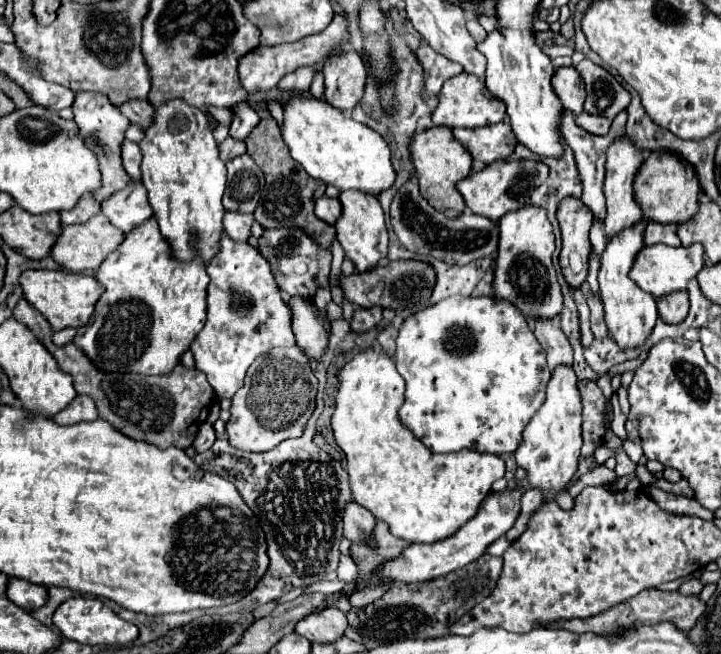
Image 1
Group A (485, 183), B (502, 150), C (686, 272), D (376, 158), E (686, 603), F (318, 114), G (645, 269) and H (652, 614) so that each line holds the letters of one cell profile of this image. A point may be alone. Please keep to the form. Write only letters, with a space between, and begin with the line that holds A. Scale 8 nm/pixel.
A
B
C G
D F
E H

